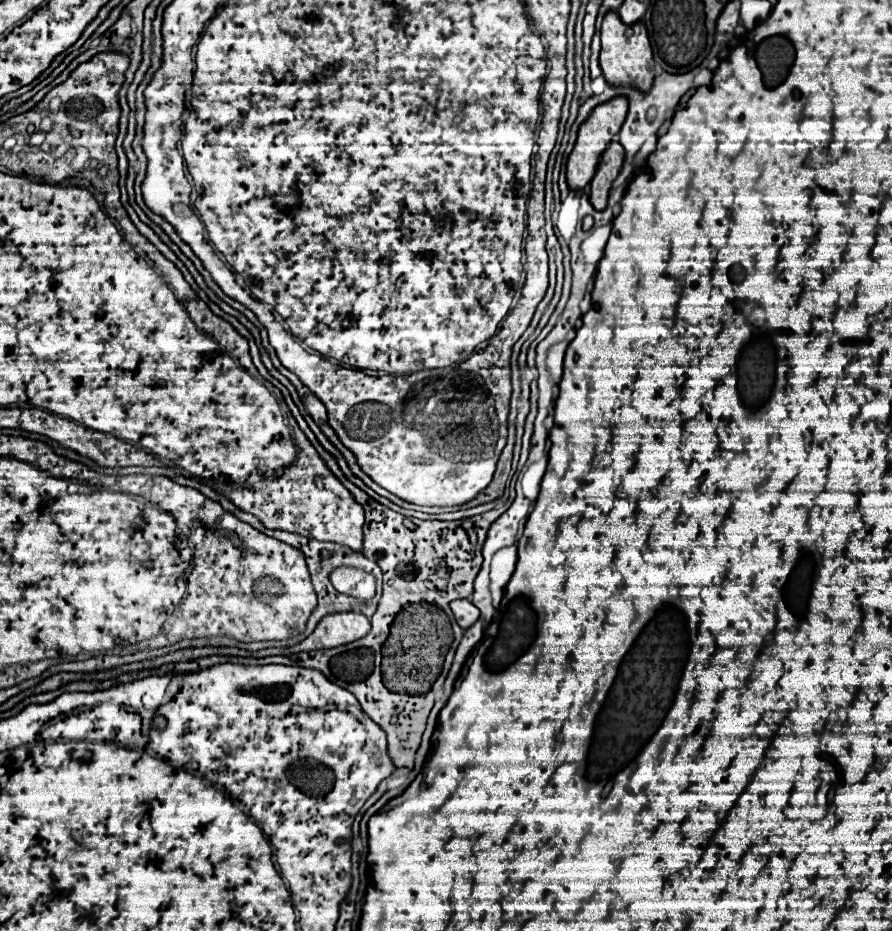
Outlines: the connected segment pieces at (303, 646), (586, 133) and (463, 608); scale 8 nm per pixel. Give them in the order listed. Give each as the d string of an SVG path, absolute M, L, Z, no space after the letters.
M342 612L324 616L316 630L300 644L286 648L284 654L296 654L302 650L320 650L320 648L336 648L348 642L354 642L366 636L370 630L370 620L360 612Z
M614 98L606 104L600 104L592 110L590 118L580 126L578 130L578 140L576 140L576 146L572 150L572 154L568 156L568 172L566 172L566 178L568 178L568 188L574 190L574 192L582 192L590 180L594 178L596 174L596 166L600 162L600 156L602 152L606 150L606 146L616 138L616 134L620 132L624 120L626 120L626 98Z
M466 598L464 600L454 600L450 604L450 608L452 608L452 614L454 614L458 626L464 628L464 630L470 628L478 620L478 616L480 616L480 610Z

